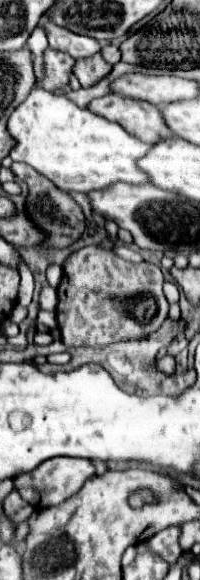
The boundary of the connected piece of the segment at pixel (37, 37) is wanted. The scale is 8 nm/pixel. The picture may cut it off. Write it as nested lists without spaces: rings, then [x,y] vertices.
[[[38,24],[34,28],[34,32],[32,32],[32,36],[28,38],[28,48],[30,48],[32,56],[34,56],[34,72],[36,72],[36,76],[40,76],[40,72],[42,72],[42,52],[44,52],[46,46],[48,46],[46,30],[44,30],[42,24]]]

